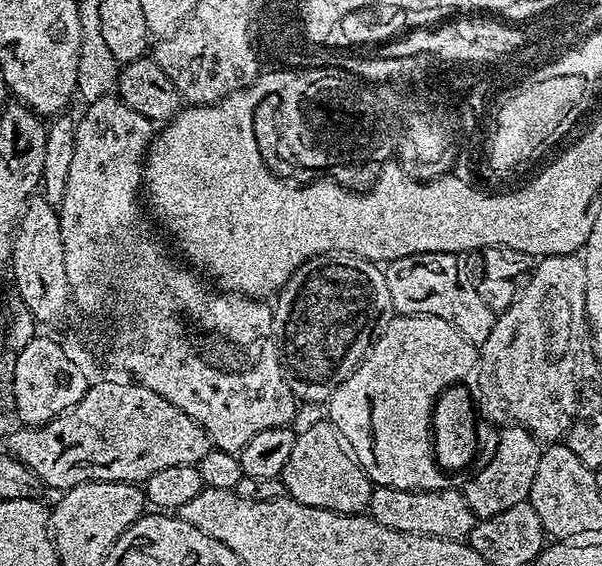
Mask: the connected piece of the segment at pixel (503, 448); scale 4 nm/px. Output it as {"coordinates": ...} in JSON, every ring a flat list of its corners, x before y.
{"coordinates":[[507,424,503,428,491,459,468,480,467,486,462,487,465,500,476,519,495,516,497,512,505,512,505,508,513,508,513,504,521,504,531,497,533,476,537,476,541,453,540,439,518,424]]}

